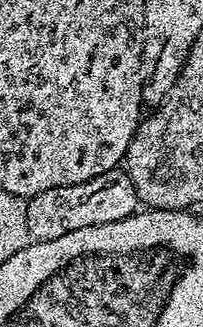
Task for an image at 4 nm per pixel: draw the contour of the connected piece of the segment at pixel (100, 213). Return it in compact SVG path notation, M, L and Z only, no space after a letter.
M124 168L94 176L94 180L86 180L82 184L46 188L46 192L38 192L27 203L31 237L42 242L58 240L66 236L66 232L78 232L78 228L126 220L141 209L140 198L142 202L141 191L140 194L136 191L135 180Z

